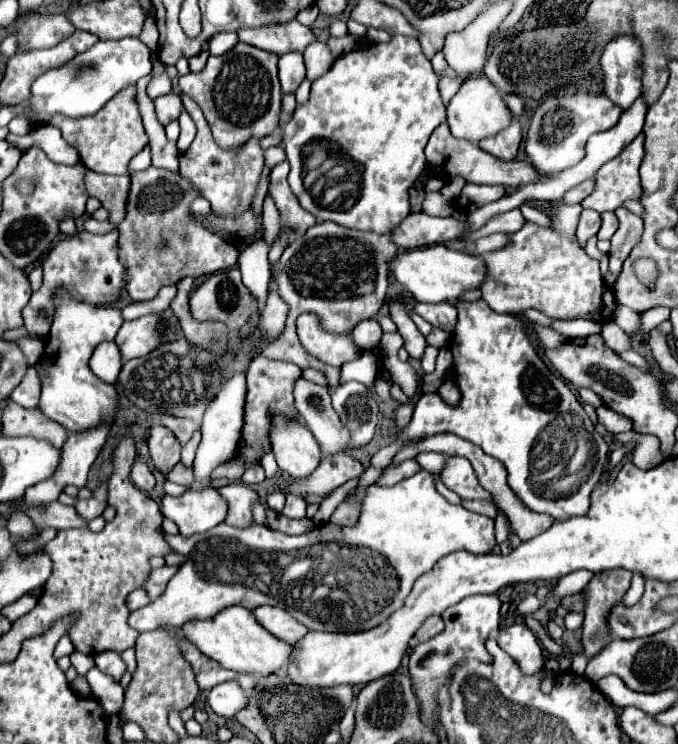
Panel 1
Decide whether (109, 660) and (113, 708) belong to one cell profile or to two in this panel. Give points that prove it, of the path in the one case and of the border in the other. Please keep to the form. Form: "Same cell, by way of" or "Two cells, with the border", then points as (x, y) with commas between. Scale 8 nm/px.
Two cells, with the border (96, 667), (99, 668), (105, 674), (112, 677), (117, 683), (119, 683)

